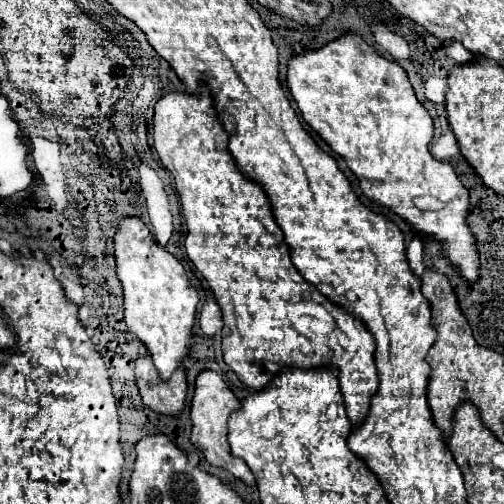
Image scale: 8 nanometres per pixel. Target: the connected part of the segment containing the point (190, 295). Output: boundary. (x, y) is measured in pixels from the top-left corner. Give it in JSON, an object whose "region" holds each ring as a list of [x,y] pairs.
{"region":[[[123,216],[117,222],[113,242],[117,278],[123,284],[125,296],[125,324],[129,332],[133,332],[147,346],[155,368],[159,370],[161,378],[167,380],[179,366],[181,358],[187,354],[187,336],[191,334],[199,302],[197,290],[191,286],[181,262],[171,252],[167,252],[165,246],[153,240],[153,234],[137,216]]]}

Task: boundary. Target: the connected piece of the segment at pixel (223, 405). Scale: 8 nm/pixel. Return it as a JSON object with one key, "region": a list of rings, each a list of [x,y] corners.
{"region":[[[207,368],[201,370],[199,376],[195,378],[195,394],[193,394],[193,400],[191,400],[191,422],[193,422],[191,442],[205,454],[205,458],[211,464],[229,470],[233,476],[237,476],[245,484],[255,484],[255,478],[249,470],[249,466],[243,460],[237,460],[237,458],[231,456],[229,442],[227,442],[227,420],[229,420],[229,414],[237,408],[239,408],[239,400],[231,392],[231,388],[223,382],[221,374],[217,374],[213,370],[207,370]]]}

